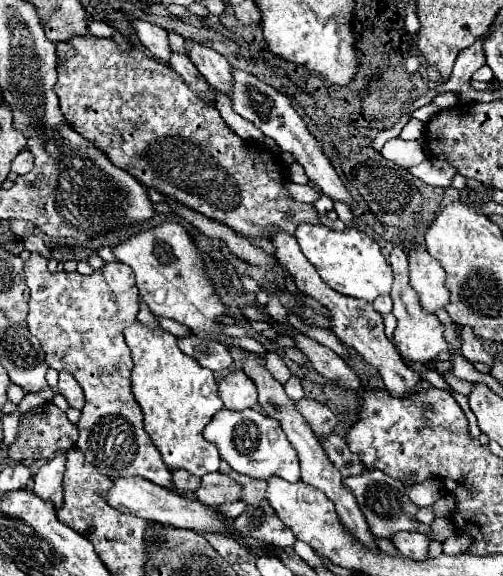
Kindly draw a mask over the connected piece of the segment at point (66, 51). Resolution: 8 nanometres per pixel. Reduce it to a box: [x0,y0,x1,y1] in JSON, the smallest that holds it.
[57,35,85,63]

